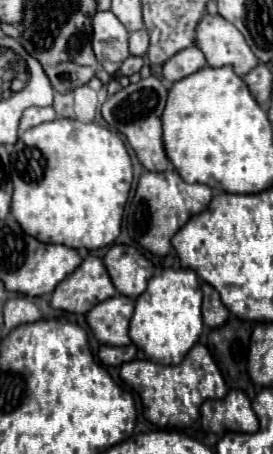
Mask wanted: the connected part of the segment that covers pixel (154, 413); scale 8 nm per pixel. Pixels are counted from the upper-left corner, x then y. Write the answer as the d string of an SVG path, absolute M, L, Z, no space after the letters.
M196 343L180 365L164 367L148 359L130 361L122 365L120 377L140 395L144 405L144 417L160 429L184 429L194 425L200 417L200 405L204 401L224 399L224 395L228 393L214 359L202 343Z

